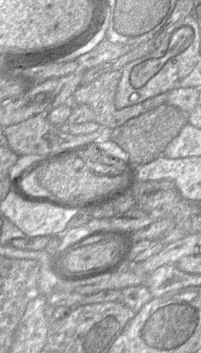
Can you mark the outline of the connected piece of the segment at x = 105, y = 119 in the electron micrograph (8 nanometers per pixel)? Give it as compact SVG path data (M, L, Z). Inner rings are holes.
M121 71L103 74L90 84L81 85L72 95L72 105L87 105L95 114L95 121L104 130L113 130L128 120L167 102L167 93L159 94L142 103L117 110L115 96Z

